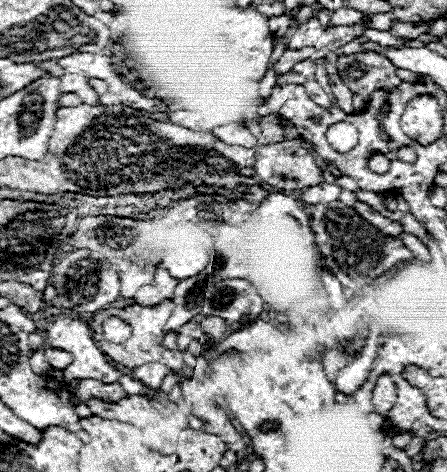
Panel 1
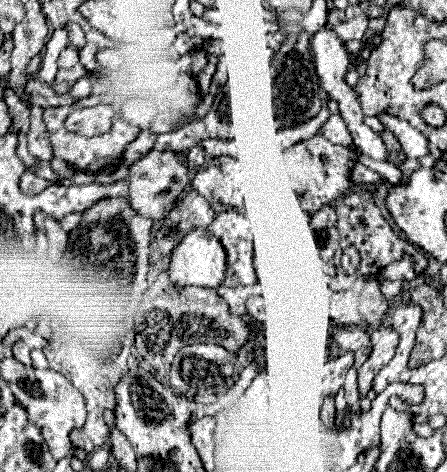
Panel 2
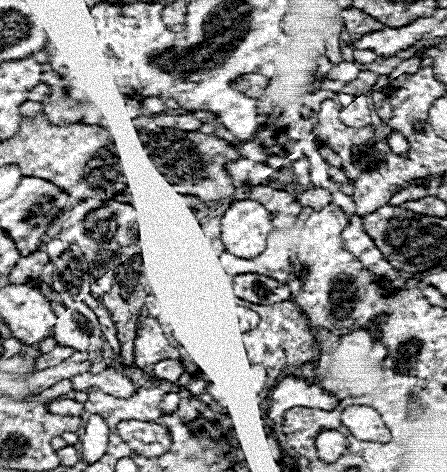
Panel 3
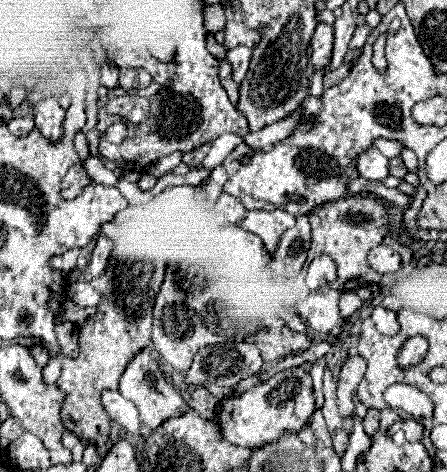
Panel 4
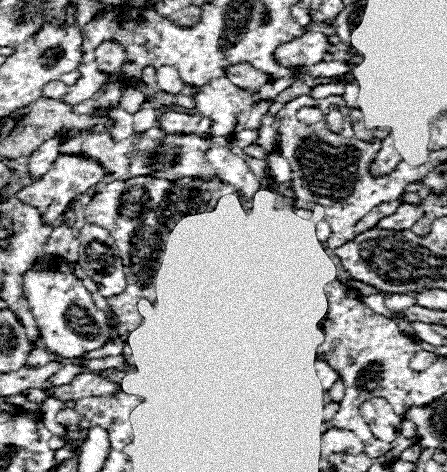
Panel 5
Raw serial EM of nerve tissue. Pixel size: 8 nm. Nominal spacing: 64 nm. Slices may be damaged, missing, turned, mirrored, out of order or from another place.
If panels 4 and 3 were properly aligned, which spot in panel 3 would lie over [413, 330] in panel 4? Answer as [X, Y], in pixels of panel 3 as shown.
[165, 435]

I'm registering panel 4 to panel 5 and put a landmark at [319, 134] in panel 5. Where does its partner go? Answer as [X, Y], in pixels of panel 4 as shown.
[140, 124]

